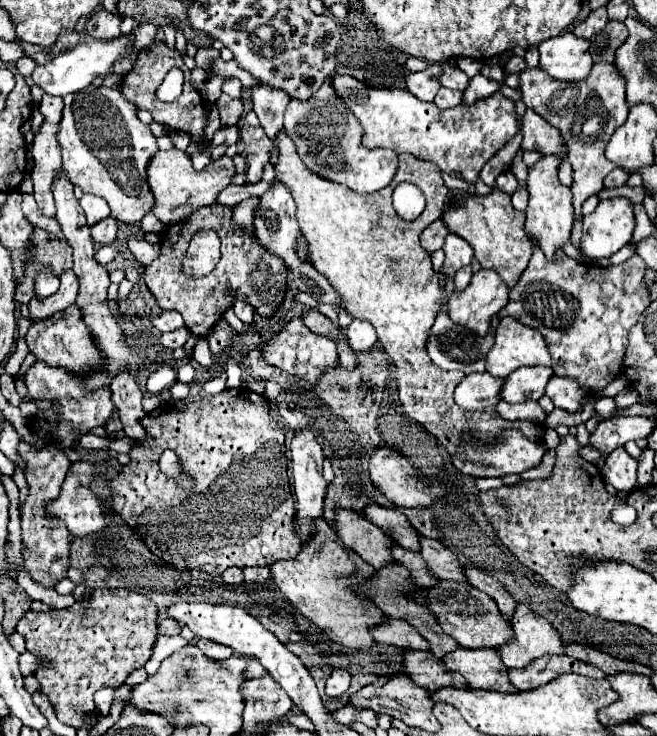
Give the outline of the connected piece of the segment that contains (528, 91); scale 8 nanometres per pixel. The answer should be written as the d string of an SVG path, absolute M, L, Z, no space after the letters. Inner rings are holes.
M596 63L590 75L582 81L556 81L544 75L538 67L526 69L520 75L522 99L526 107L534 109L540 117L544 117L550 125L560 129L566 153L560 159L566 159L574 169L572 193L574 193L574 209L576 209L576 225L572 229L572 243L580 249L582 227L580 227L580 205L598 191L604 189L602 179L614 169L614 165L604 157L604 147L612 133L626 121L628 107L624 95L624 79L618 69L610 63Z

